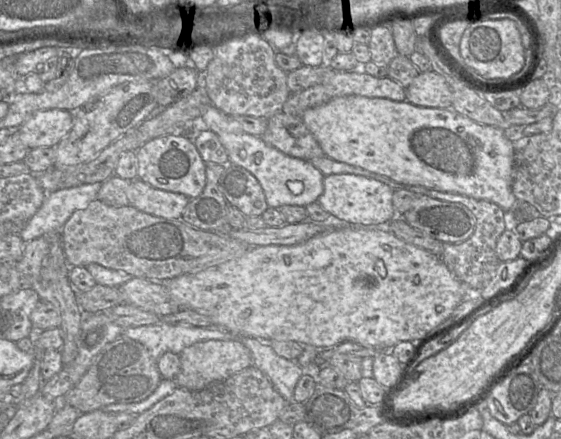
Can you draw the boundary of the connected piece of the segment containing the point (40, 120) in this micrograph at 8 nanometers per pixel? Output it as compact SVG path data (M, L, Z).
M63 109L40 110L20 127L20 138L30 149L57 146L73 127L72 113Z

